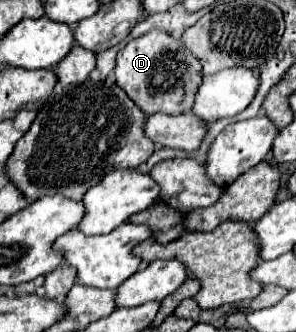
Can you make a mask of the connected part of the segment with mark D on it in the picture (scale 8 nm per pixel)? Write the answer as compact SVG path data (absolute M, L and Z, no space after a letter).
M157 29L129 41L117 53L115 79L117 79L117 87L121 87L145 115L155 115L155 113L179 115L181 111L187 113L193 105L195 91L201 83L199 69L201 69L199 61L191 55L187 47L183 47L181 41Z

